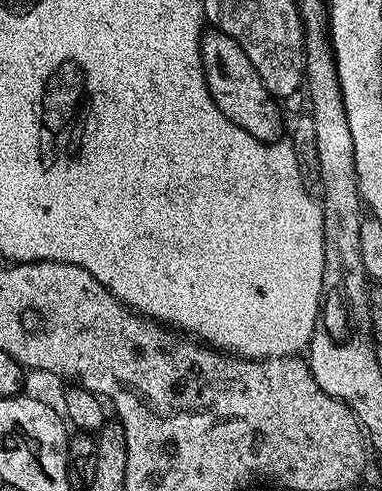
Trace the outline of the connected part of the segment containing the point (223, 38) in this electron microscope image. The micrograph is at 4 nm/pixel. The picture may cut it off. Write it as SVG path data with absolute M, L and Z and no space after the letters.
M205 30L201 35L202 45L213 44L213 70L211 66L211 89L214 102L231 122L251 134L251 137L271 143L282 139L281 108L268 92L262 78L256 73L247 54L235 38L219 31Z

